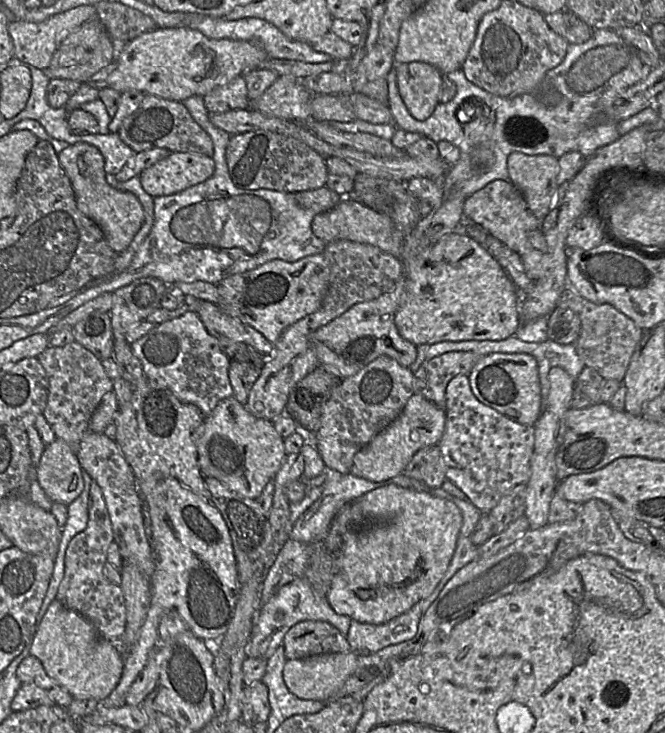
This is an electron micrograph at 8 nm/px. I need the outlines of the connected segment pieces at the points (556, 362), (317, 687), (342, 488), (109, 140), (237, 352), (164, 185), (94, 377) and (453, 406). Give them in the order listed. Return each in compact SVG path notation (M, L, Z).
M515 335L503 340L463 340L463 341L442 341L432 344L422 344L417 346L416 360L408 368L415 373L421 365L436 356L450 351L470 351L480 356L494 352L500 353L525 353L529 354L537 360L539 379L541 384L541 396L544 399L548 392L548 373L553 367L563 368L573 380L581 373L585 367L584 363L579 358L574 344L560 344L552 340L543 342L525 342L517 338Z
M329 653L309 656L302 659L287 660L283 668L283 680L288 690L303 700L327 702L344 684L357 667L360 653Z
M327 471L327 478L321 486L321 496L308 507L292 526L290 538L299 542L312 543L321 540L329 530L330 524L337 512L346 504L358 500L366 493L387 485L385 480L372 482L337 471Z
M117 133L85 135L86 143L95 146L103 155L106 174L115 175L135 152L126 145Z
M185 296L184 304L199 316L208 333L217 340L231 361L249 363L259 369L263 367L267 357L246 341L244 324L239 319L194 296Z
M175 152L140 173L143 189L152 197L168 196L210 178L215 171L212 157Z
M77 342L65 346L49 345L36 357L48 377L47 405L42 413L57 438L66 442L76 453L82 438L89 430L90 418L102 398L113 389L101 360Z
M458 375L448 383L444 412L445 430L438 446L445 464L446 479L455 484L483 514L488 514L514 487L528 482L535 442L533 427L511 420L480 402L472 392L467 375Z

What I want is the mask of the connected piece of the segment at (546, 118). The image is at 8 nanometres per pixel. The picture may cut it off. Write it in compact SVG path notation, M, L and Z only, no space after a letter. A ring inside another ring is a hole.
M601 29L594 30L588 41L570 45L563 62L546 74L546 82L560 95L560 102L553 107L543 105L531 94L498 97L468 81L462 70L456 70L446 75L456 86L454 98L447 103L438 103L433 114L420 121L411 115L400 95L395 67L386 77L387 106L397 128L418 133L436 142L440 158L451 165L441 180L433 181L438 182L444 192L457 188L457 193L468 197L489 182L508 180L507 160L512 153L560 158L568 152L577 151L586 158L616 141L620 137L618 123L590 127L590 120L611 106L628 88L640 82L648 69L634 46L617 32ZM463 106L467 108L464 118L460 116ZM490 139L495 142L494 163L484 170L478 170L472 166L471 151L479 143Z

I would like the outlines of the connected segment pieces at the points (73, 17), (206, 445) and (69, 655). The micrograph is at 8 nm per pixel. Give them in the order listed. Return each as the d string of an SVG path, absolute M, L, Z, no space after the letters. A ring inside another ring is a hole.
M80 5L54 14L40 22L11 20L8 23L8 32L14 45L14 57L25 64L42 70L46 69L50 66L51 57L62 44L64 38L83 23L95 17L97 17L97 10L94 5Z
M234 396L204 416L197 430L197 461L202 476L215 478L242 497L257 499L287 457L284 439L272 422L254 417Z
M54 599L39 621L29 654L42 663L47 675L72 695L73 699L101 700L117 685L123 668L120 649L98 636L94 626L77 612Z

